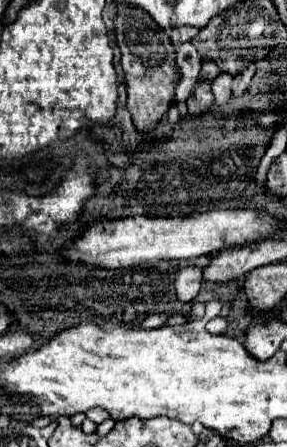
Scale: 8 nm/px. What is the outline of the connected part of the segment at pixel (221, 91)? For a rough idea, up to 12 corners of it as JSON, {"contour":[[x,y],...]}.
{"contour":[[220,74],[212,82],[216,106],[232,100],[232,76]]}

